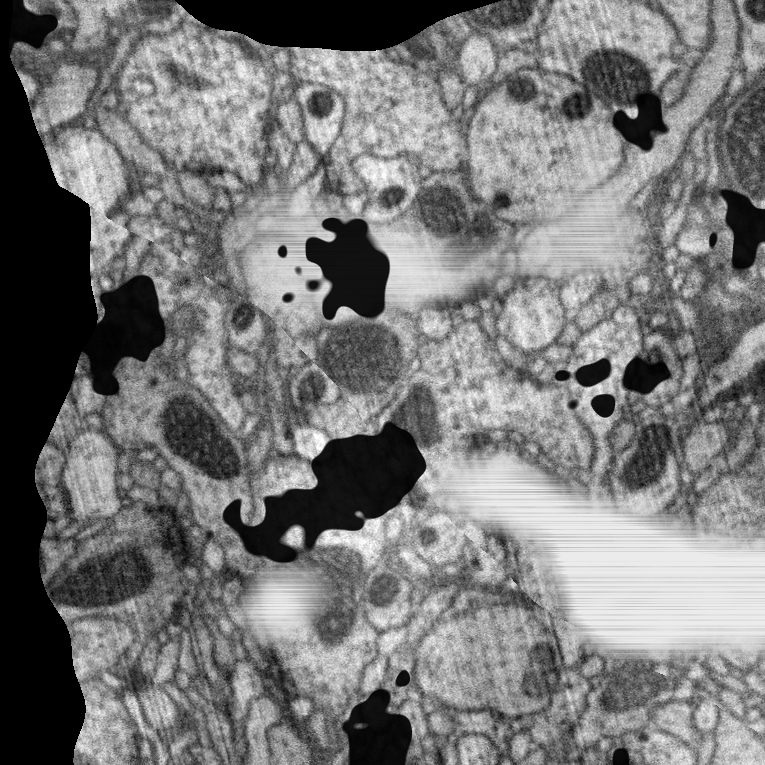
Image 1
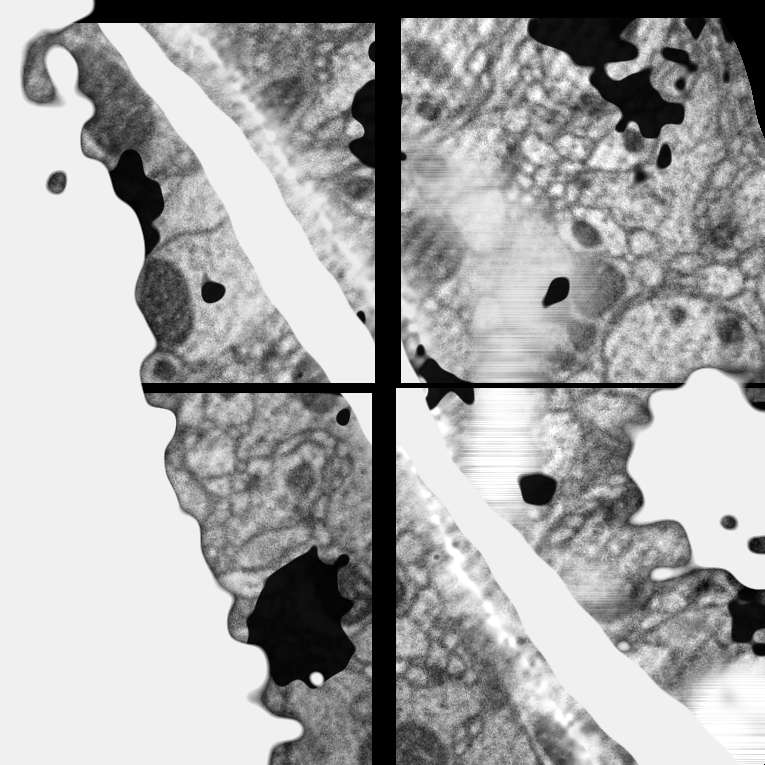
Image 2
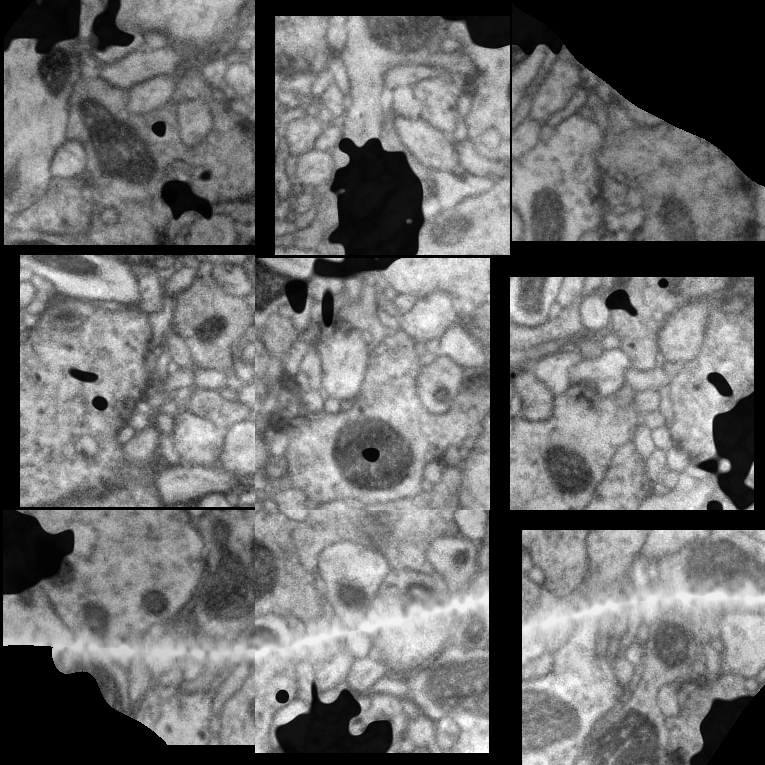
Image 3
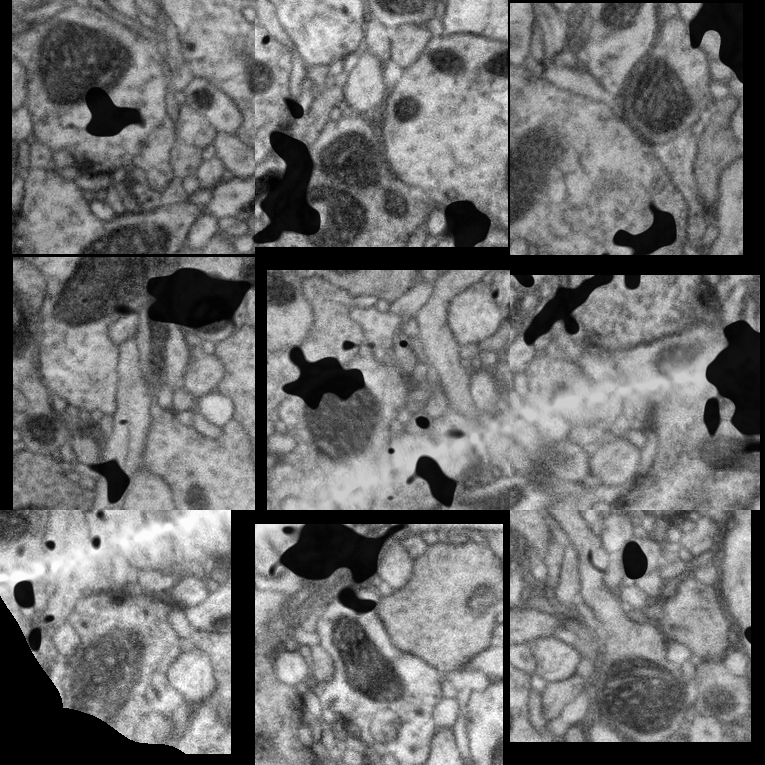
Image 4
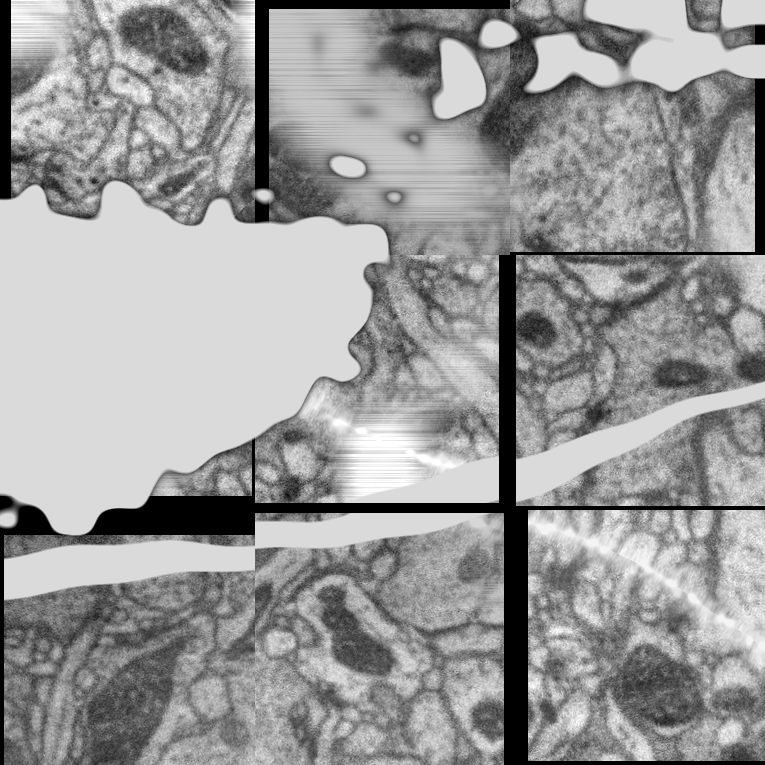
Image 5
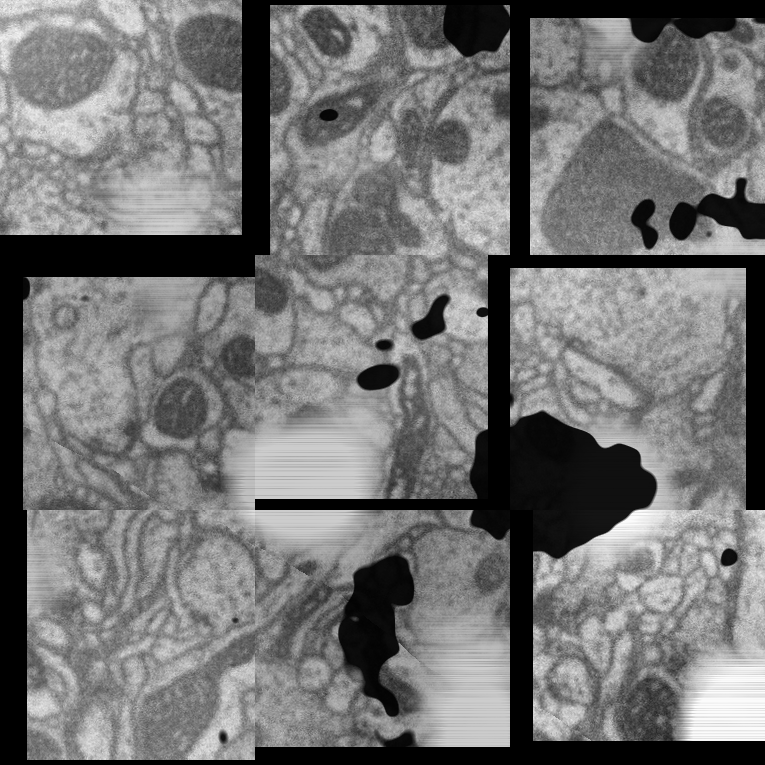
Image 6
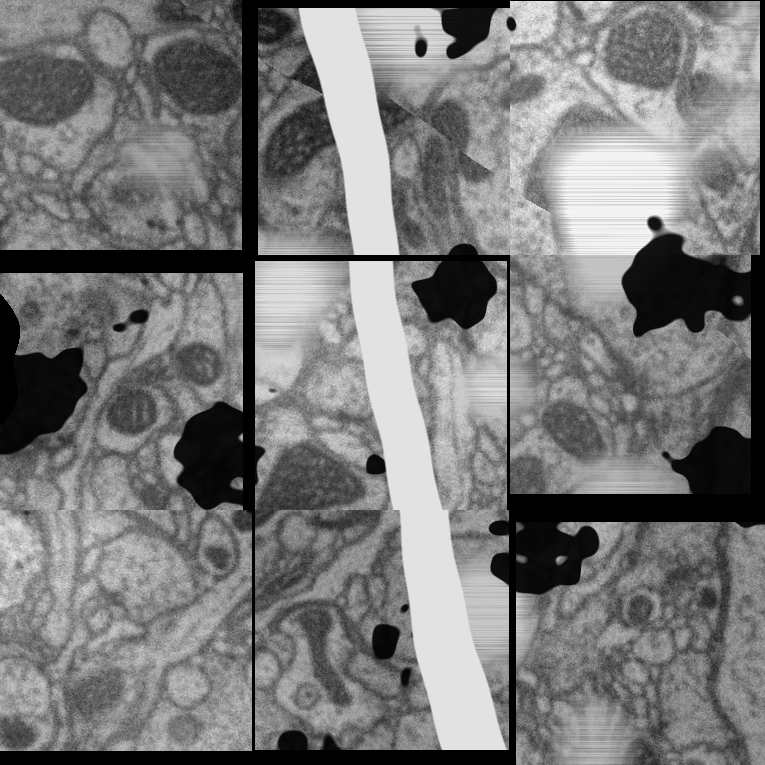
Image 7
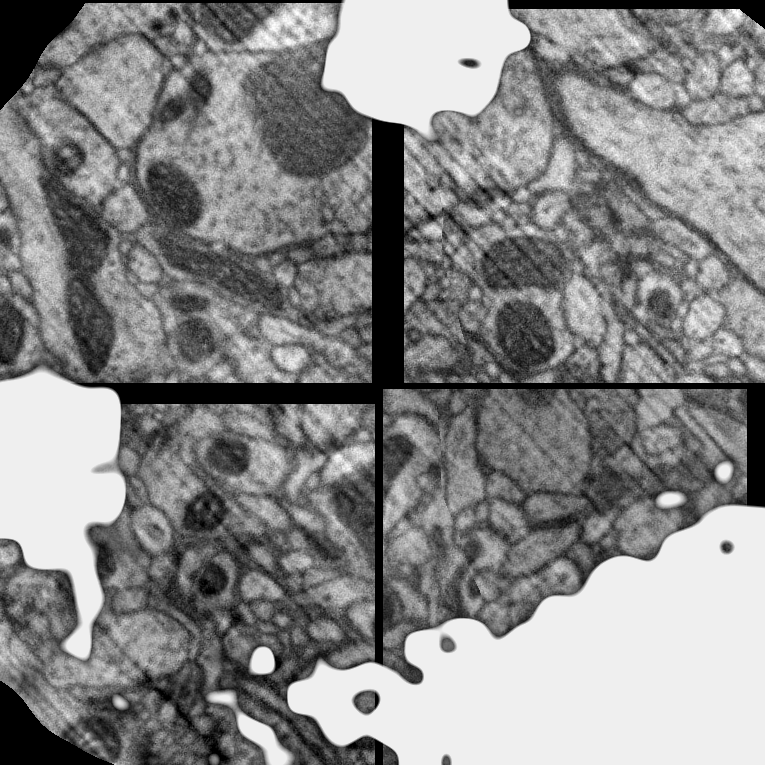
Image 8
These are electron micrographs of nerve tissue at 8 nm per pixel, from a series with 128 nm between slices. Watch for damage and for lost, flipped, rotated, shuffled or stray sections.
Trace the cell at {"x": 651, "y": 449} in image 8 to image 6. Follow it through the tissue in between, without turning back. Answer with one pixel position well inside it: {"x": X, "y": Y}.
{"x": 571, "y": 679}

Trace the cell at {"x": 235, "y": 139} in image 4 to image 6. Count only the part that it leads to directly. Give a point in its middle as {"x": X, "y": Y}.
{"x": 195, "y": 129}

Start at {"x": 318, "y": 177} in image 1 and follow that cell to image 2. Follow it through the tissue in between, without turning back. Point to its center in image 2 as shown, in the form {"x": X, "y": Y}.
{"x": 539, "y": 153}

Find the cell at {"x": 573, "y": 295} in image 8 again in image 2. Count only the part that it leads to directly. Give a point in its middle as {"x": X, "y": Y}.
{"x": 403, "y": 640}

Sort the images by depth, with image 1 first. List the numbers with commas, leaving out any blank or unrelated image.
1, 2, 3, 4, 5, 6, 7, 8

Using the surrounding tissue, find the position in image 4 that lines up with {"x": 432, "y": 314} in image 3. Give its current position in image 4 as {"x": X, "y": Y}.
{"x": 393, "y": 552}

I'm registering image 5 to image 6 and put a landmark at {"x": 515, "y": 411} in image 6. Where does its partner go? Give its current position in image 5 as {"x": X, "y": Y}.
{"x": 479, "y": 309}

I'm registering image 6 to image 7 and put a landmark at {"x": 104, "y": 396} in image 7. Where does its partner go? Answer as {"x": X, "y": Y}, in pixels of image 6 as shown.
{"x": 155, "y": 396}

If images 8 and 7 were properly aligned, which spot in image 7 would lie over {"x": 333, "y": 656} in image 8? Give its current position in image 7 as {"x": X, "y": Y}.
{"x": 158, "y": 523}

